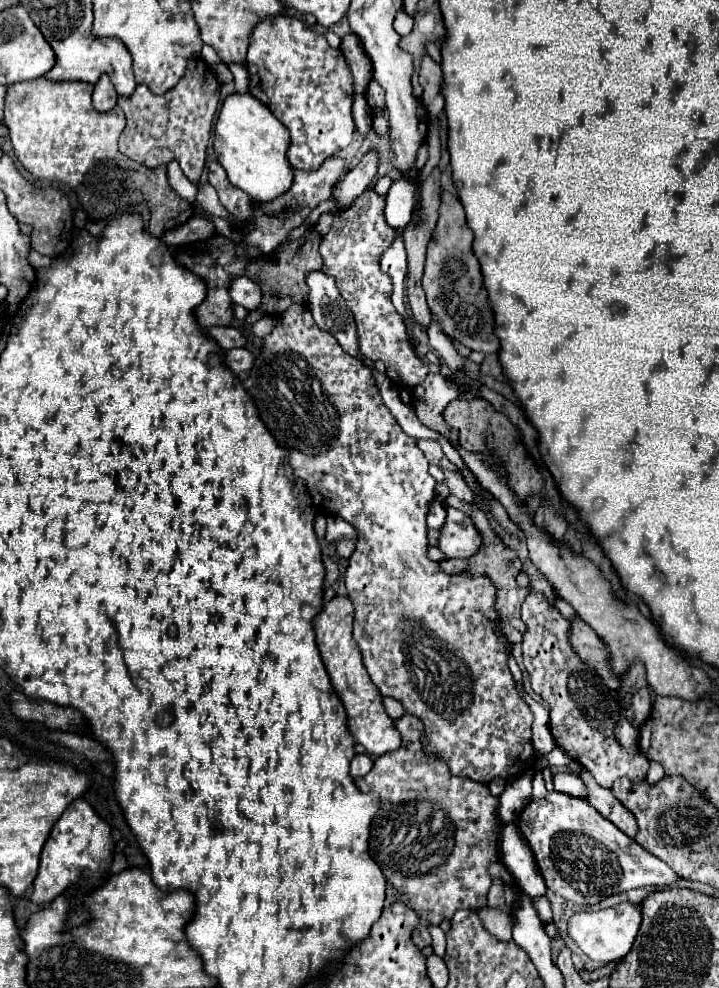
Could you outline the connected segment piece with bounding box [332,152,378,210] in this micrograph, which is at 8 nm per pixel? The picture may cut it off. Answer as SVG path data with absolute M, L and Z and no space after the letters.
M370 152L362 158L358 166L348 170L348 174L342 178L342 182L338 182L338 186L334 186L332 198L336 200L338 210L350 208L352 202L370 186L376 174L376 166L378 166L378 154Z

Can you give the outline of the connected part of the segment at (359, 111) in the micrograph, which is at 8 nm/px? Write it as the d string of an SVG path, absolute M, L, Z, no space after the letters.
M355 94L352 105L352 116L356 122L356 128L362 136L366 136L372 130L372 120L370 120L370 106L368 106L364 94Z

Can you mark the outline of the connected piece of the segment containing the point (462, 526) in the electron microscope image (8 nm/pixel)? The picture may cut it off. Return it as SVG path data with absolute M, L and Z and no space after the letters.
M448 507L446 511L448 518L440 534L440 550L448 558L468 560L480 550L482 536L478 534L470 516L453 507Z

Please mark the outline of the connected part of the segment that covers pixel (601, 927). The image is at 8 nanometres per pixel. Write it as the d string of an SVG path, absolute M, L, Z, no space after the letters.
M622 902L622 904L616 904L606 910L574 914L568 924L568 934L590 960L608 964L608 962L618 962L622 956L626 956L626 952L630 952L634 938L638 934L640 922L642 922L640 906L632 904L632 902Z

